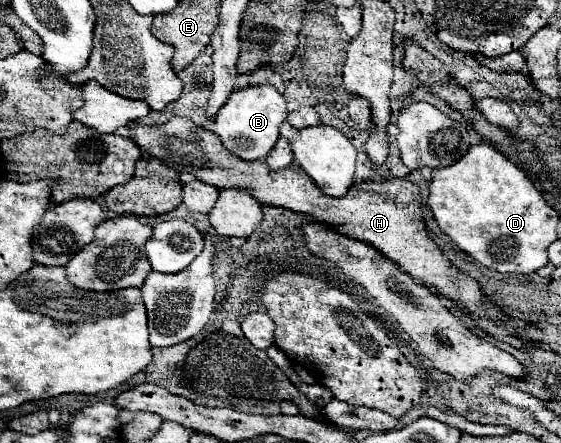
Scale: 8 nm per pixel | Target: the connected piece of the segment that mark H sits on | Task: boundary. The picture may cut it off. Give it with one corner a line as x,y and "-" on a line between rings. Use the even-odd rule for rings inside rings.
173,117
165,125
131,125
133,129
133,141
145,149
149,155
163,159
165,165
175,169
177,173
191,173
199,181
209,183
217,189
225,187
241,187
241,189
251,189
253,197
261,205
275,205
283,209
291,209
297,213
305,213
319,223
325,223
329,227
335,227
345,237
365,241
373,245
377,251
387,255
387,259
395,261
397,265
403,267
411,277
435,287
441,295
449,297
453,303
457,303
461,309
467,311
467,317
475,321
475,325
483,327
489,335
493,335
499,341
507,341
513,347
523,347
523,341
515,335
513,331
521,335
531,335
539,337
541,331
519,323
517,319
507,319
507,315
499,315
495,307
479,307
483,303
483,293
477,281
471,277
459,273
457,269
451,269
449,261
443,257
443,253
437,249
437,245
431,241
427,235
423,217
421,217
421,193
419,187
395,179
395,181
381,181
381,183
371,183
371,181
361,181
349,187
347,195
339,199
331,199
307,179
307,175
301,169
279,169
271,171
265,161
243,161
229,151
225,151
221,139
213,131
207,131
203,127
195,127
191,119
185,117

